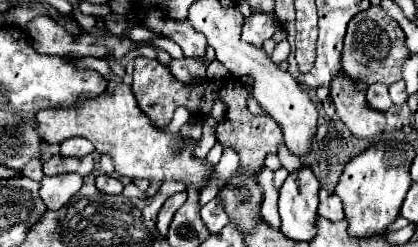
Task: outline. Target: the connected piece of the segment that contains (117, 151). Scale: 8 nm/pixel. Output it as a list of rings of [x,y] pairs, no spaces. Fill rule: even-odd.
[[[117,84],[113,92],[103,92],[95,98],[85,98],[85,100],[79,100],[75,106],[71,108],[43,108],[43,110],[37,110],[35,112],[35,130],[39,134],[39,138],[47,144],[61,144],[63,140],[69,140],[73,136],[83,136],[87,140],[93,142],[95,150],[99,154],[109,154],[113,158],[113,164],[115,164],[115,172],[119,176],[127,176],[127,178],[145,178],[145,180],[181,180],[185,182],[187,186],[199,186],[203,188],[211,176],[213,176],[213,168],[205,164],[205,160],[197,160],[193,156],[193,146],[195,142],[191,142],[185,150],[181,152],[173,152],[171,144],[177,142],[181,136],[179,134],[163,134],[159,132],[159,128],[155,128],[151,124],[151,120],[147,120],[147,116],[139,110],[137,106],[137,100],[131,92],[131,88],[127,84]]]

